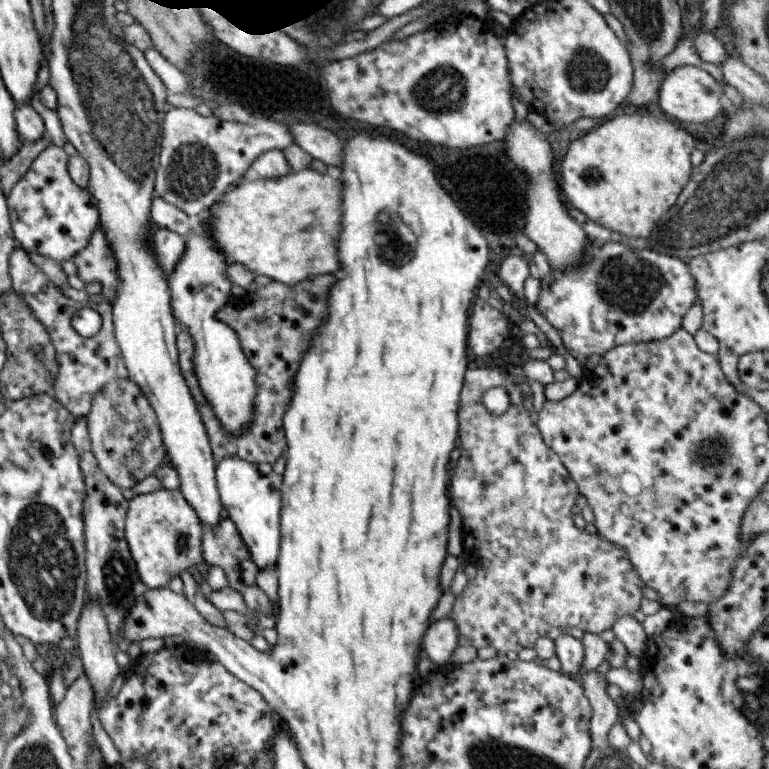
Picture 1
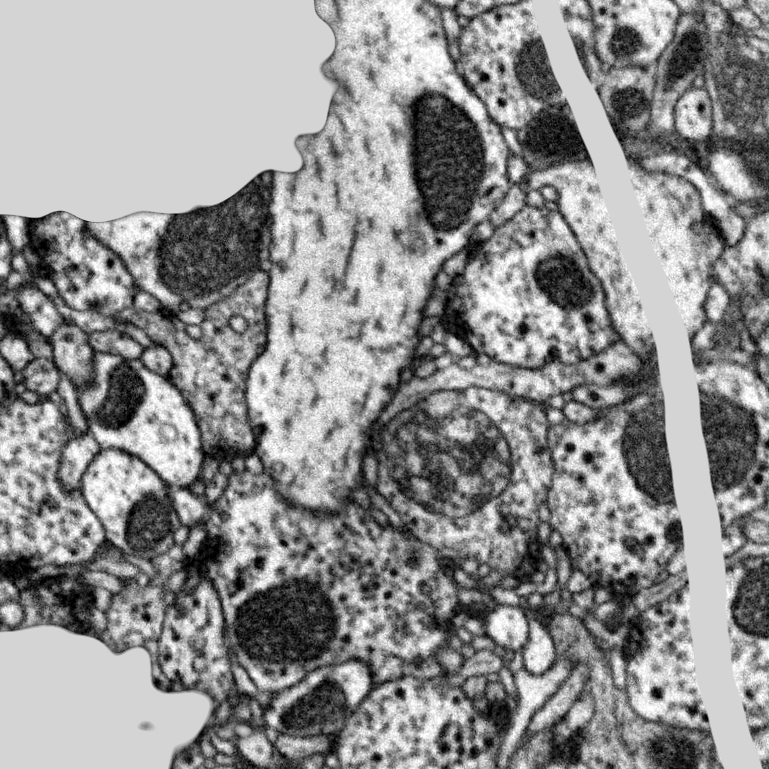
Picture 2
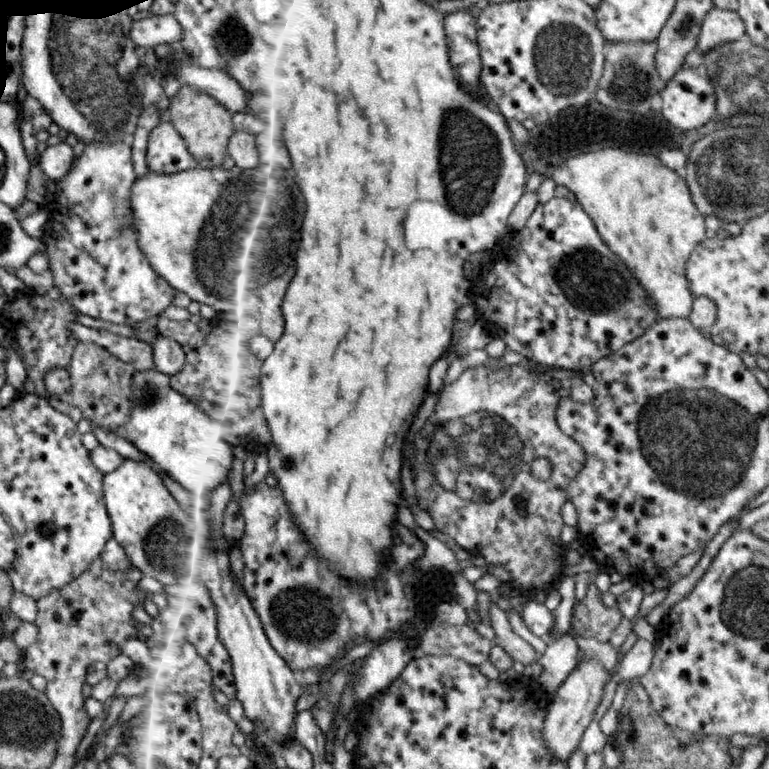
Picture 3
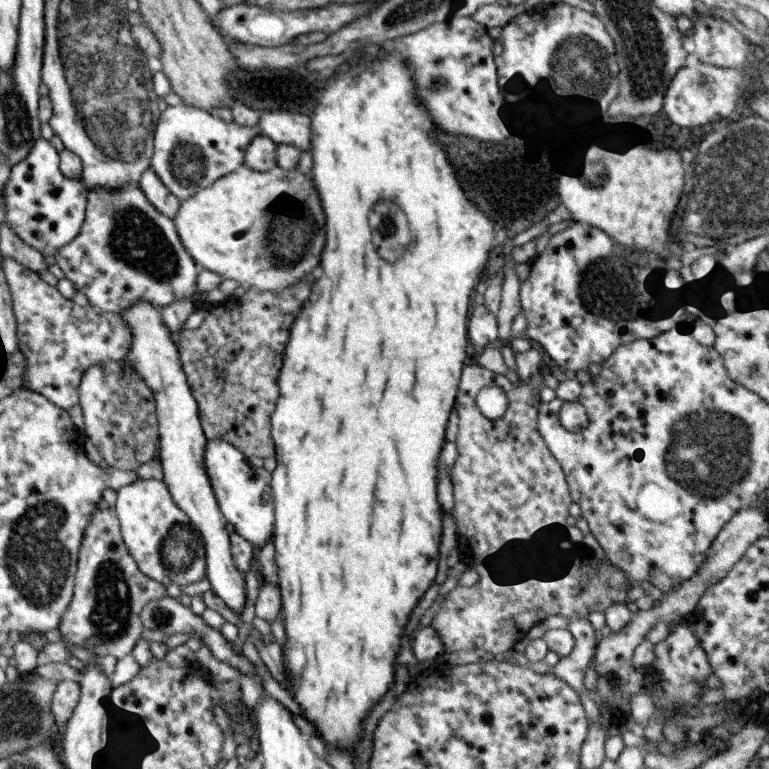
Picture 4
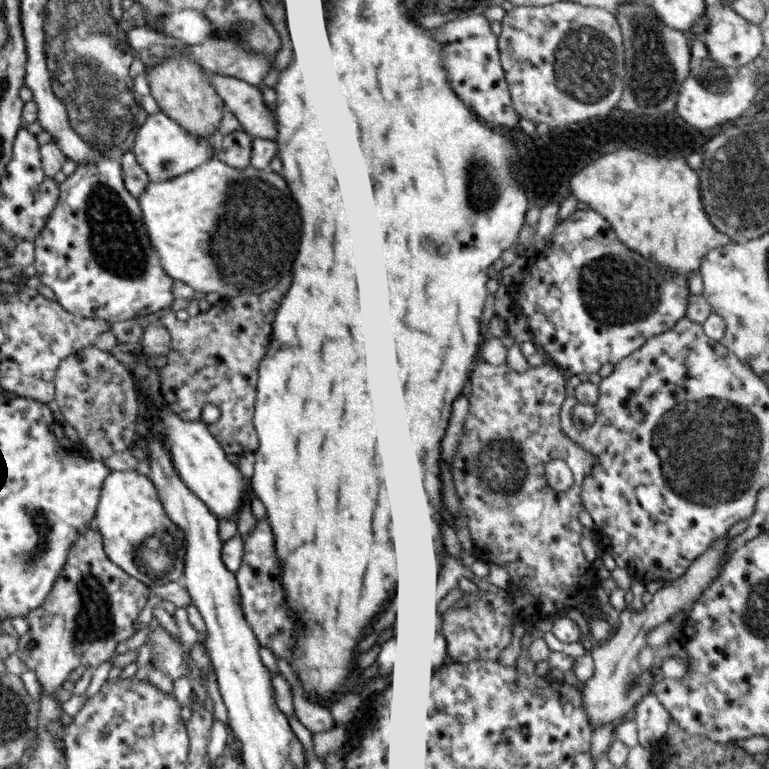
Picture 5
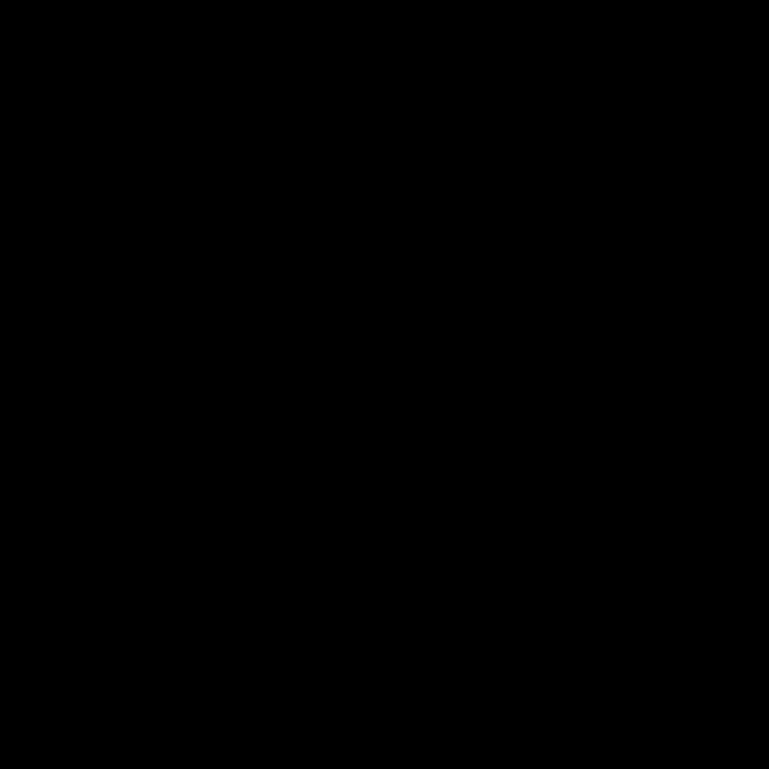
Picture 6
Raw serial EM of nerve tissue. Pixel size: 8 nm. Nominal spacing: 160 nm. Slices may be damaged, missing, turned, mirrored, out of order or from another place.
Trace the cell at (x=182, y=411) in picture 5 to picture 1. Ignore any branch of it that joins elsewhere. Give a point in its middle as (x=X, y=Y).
(x=275, y=322)

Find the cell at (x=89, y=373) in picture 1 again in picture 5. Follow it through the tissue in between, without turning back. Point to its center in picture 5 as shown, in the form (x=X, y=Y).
(x=35, y=334)

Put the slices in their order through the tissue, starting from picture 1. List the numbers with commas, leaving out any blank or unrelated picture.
1, 4, 5, 3, 2

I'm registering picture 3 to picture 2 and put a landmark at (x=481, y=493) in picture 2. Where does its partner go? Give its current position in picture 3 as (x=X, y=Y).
(x=494, y=483)

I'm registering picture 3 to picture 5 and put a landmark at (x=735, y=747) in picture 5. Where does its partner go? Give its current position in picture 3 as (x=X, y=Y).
(x=722, y=742)

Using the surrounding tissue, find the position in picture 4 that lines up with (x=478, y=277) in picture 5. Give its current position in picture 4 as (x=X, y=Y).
(x=463, y=279)

